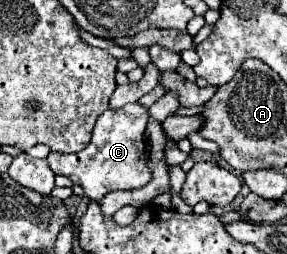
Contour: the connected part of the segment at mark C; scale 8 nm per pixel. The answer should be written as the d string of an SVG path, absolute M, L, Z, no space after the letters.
M126 104L120 110L106 110L98 116L92 142L78 154L50 154L48 164L54 174L68 176L74 184L80 184L90 200L100 200L112 190L134 190L148 184L152 178L148 170L148 150L144 142L144 130L148 124L148 110L142 104Z

